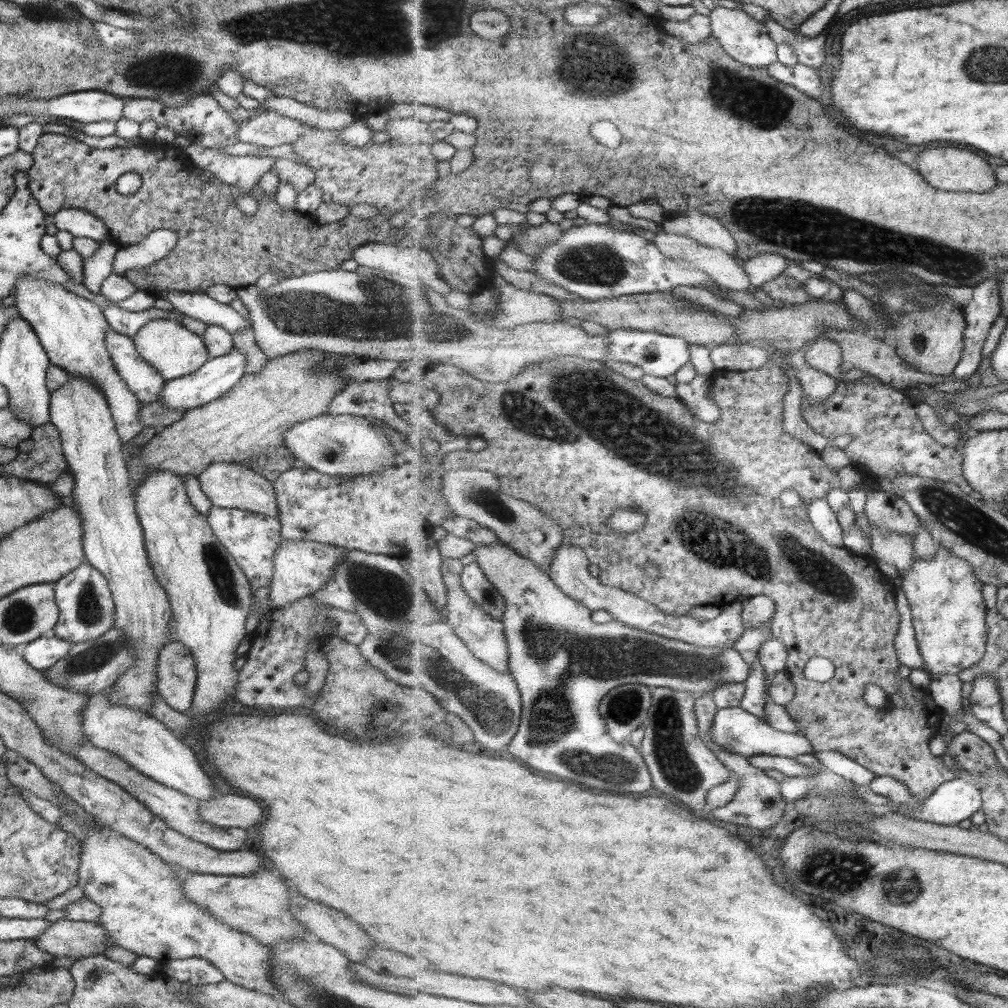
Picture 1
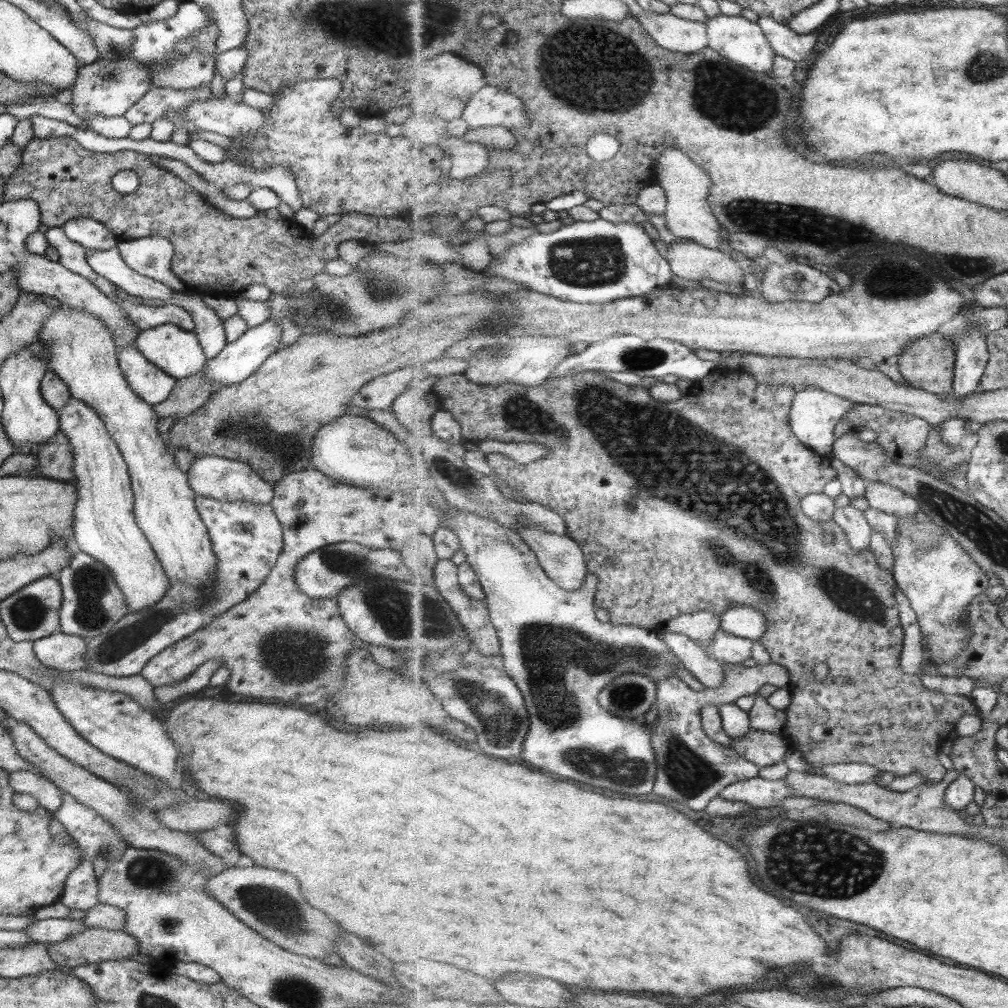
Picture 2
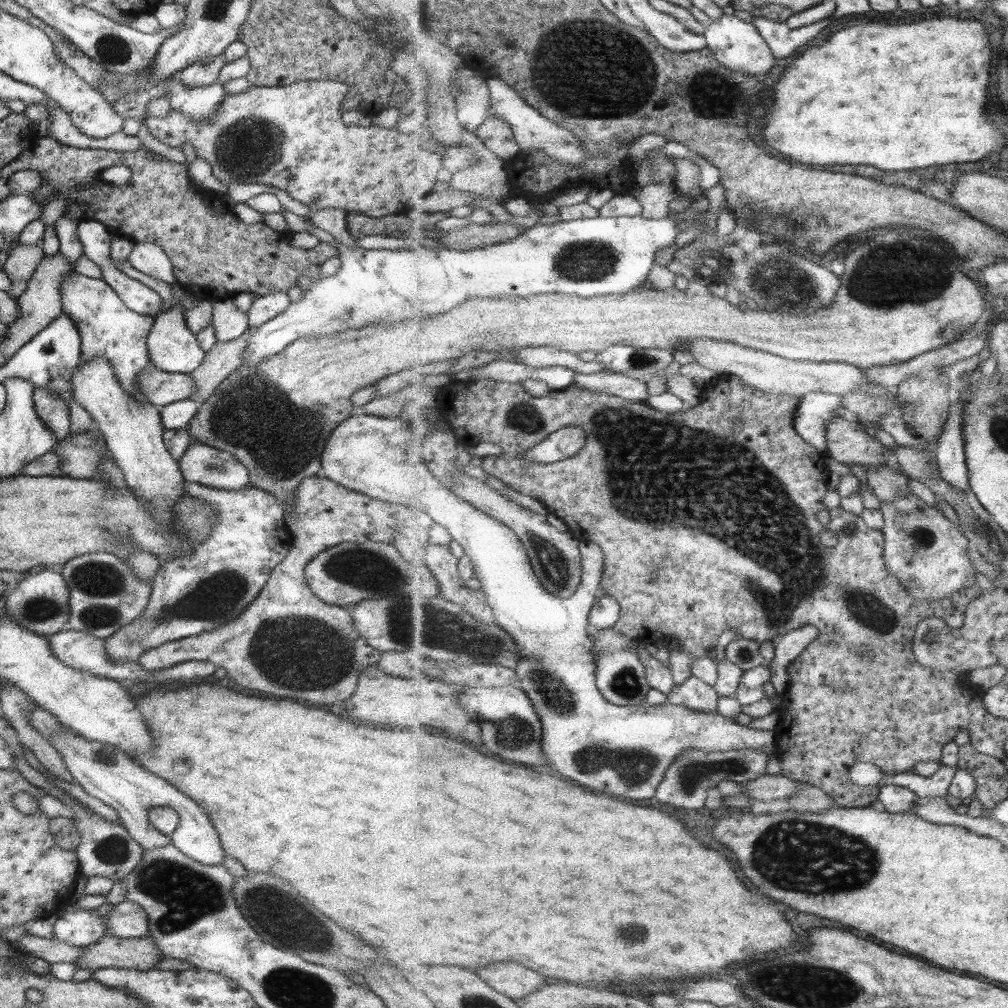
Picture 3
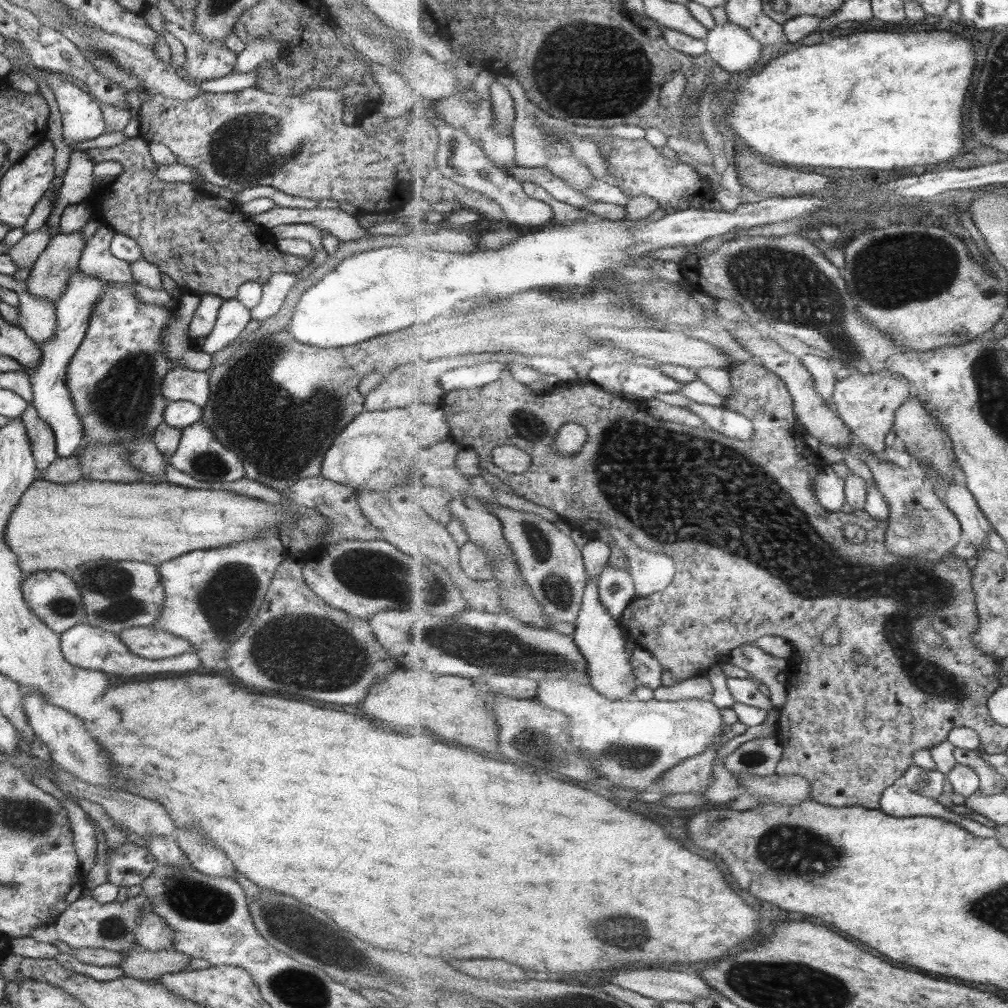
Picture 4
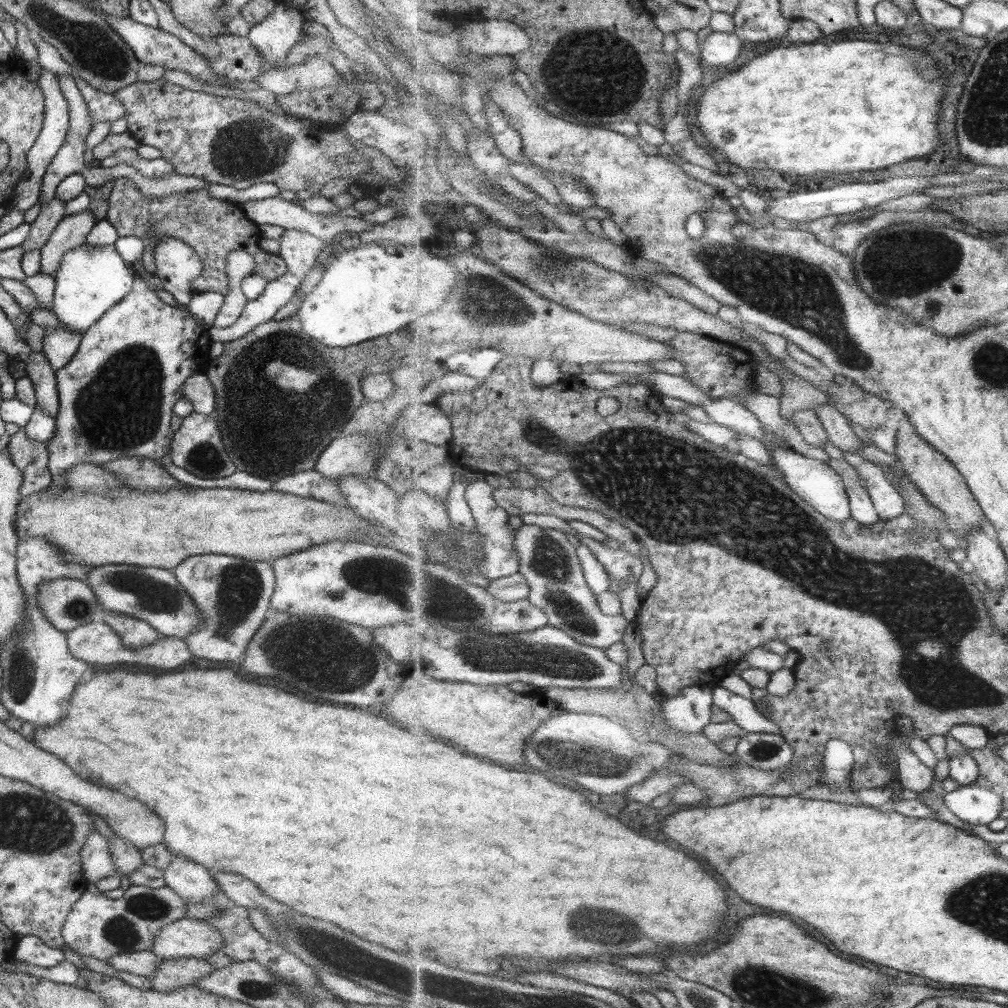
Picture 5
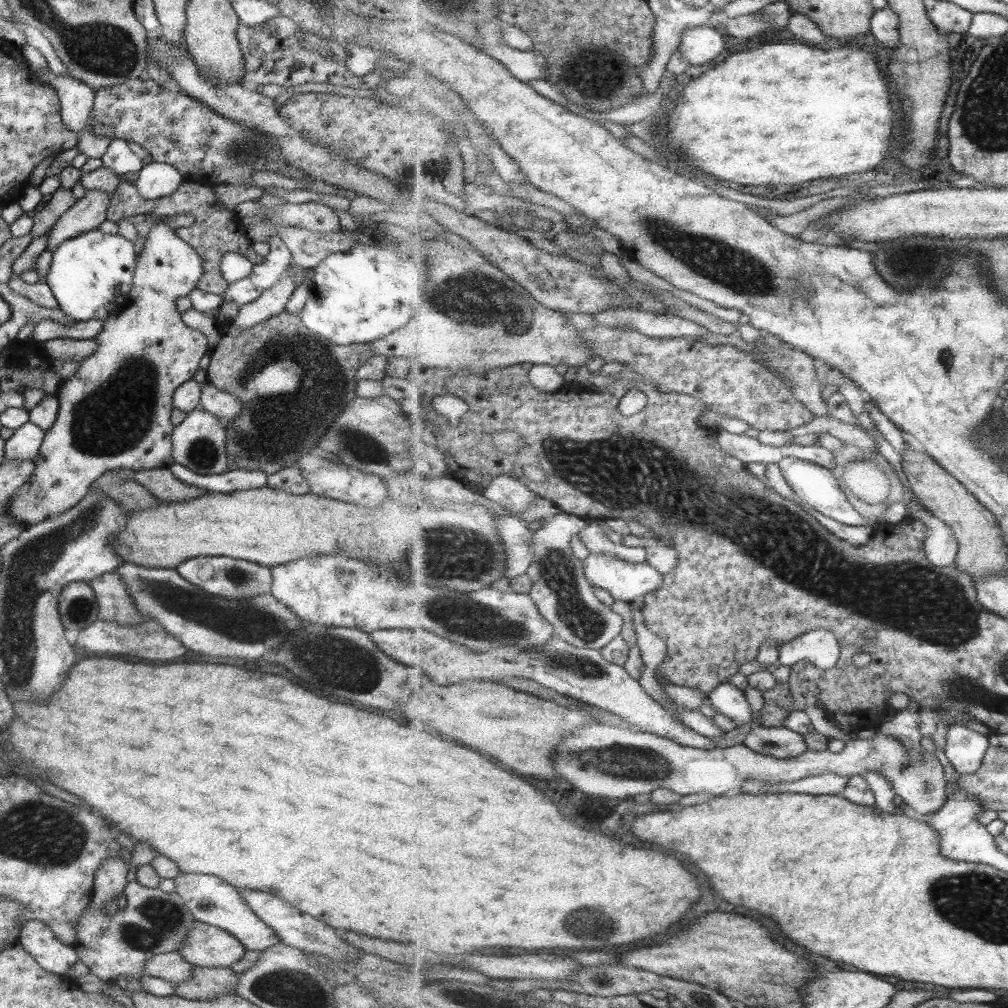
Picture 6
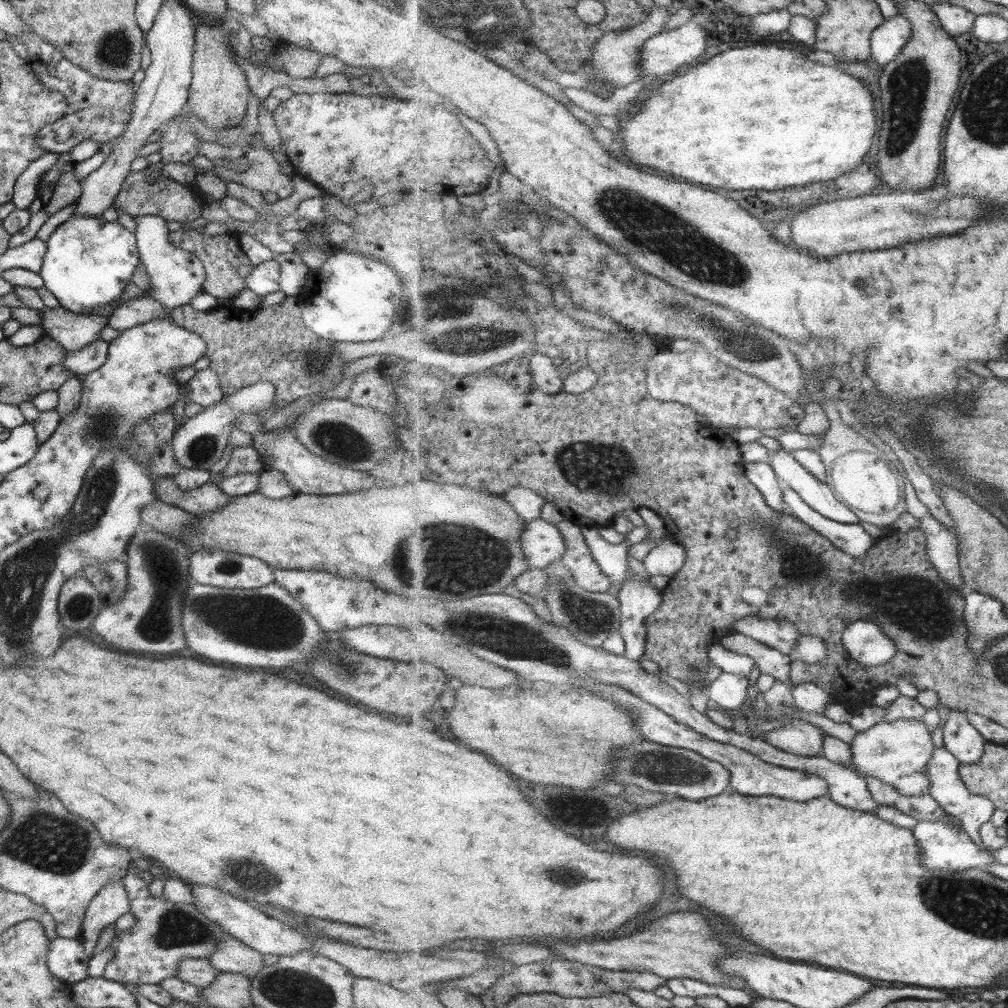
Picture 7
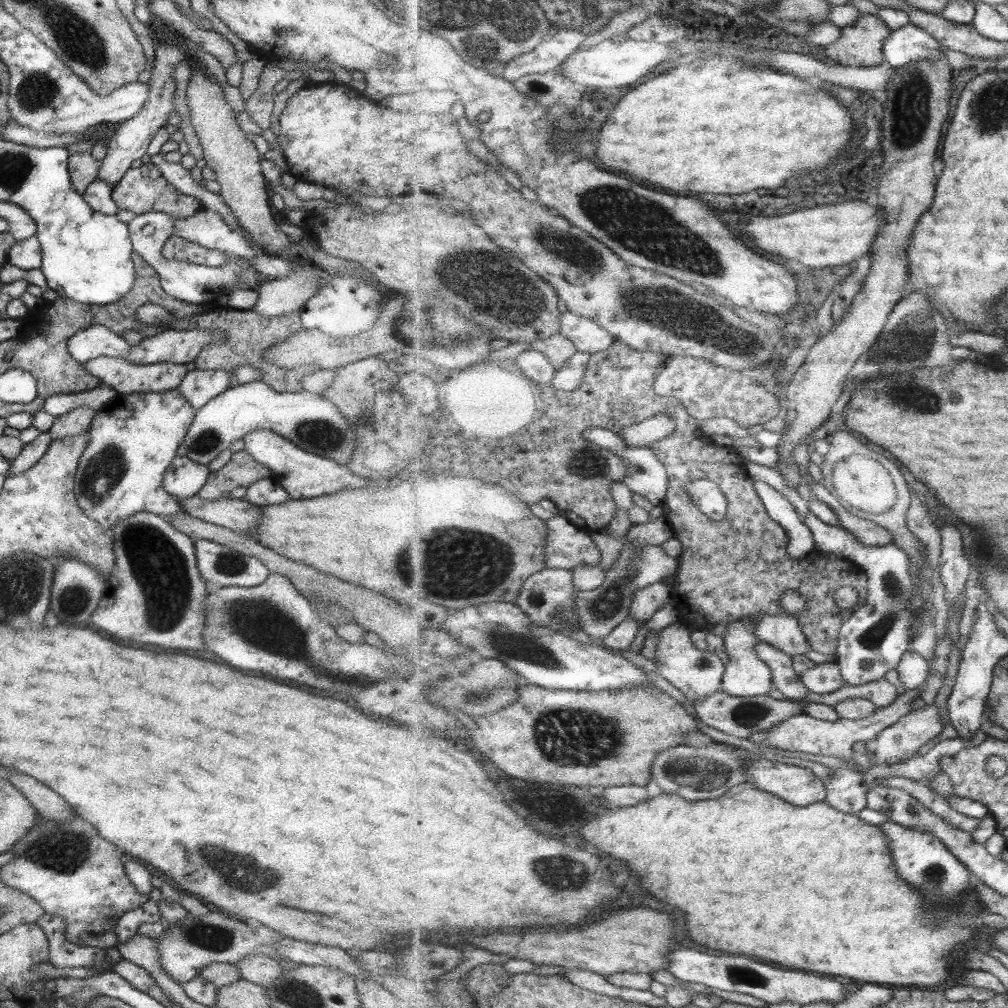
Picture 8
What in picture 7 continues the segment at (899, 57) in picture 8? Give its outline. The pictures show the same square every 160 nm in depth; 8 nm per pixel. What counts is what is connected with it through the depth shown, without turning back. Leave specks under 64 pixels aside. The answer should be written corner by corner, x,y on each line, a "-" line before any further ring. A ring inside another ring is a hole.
894,16
886,20
879,28
874,30
872,37
872,59
880,66
887,67
893,63
905,45
914,36
913,26
905,16

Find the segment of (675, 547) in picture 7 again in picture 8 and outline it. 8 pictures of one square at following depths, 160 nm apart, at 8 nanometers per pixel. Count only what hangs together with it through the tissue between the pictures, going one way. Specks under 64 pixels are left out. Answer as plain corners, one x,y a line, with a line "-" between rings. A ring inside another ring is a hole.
624,542
621,555
614,565
606,570
606,579
604,583
592,591
576,592
575,602
578,603
580,610
580,628
591,638
603,640
611,631
619,626
627,617
630,616
633,602
633,595
643,589
643,586
649,586
656,582
662,582
665,577
677,575
679,570
679,558
675,559
667,555
665,549
659,542
635,548

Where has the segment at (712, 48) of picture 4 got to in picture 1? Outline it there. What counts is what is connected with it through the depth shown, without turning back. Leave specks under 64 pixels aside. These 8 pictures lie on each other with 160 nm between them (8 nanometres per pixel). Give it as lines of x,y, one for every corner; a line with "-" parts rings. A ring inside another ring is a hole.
715,6
710,13
712,35
721,43
729,55
747,66
764,68
778,62
778,44
771,38
764,23
749,16
743,9

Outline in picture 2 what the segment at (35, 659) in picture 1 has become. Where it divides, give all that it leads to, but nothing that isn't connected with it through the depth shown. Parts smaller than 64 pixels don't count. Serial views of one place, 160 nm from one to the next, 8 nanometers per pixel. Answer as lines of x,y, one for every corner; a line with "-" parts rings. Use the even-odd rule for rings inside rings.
57,632
35,639
32,651
43,667
55,672
85,671
83,659
87,652
87,639
79,635

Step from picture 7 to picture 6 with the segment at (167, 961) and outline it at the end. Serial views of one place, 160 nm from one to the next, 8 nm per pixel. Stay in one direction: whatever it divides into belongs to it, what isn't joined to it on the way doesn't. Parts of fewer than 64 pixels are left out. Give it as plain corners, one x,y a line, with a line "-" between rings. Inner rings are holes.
129,881
124,886
126,907
123,911
117,910
109,917
101,912
102,908
85,910
76,926
76,940
72,943
79,960
88,967
89,972
108,982
113,982
117,976
142,976
144,964
156,954
173,952
181,948
184,938
192,927
192,914
185,908
183,899
175,892
163,892
160,888
145,888
137,881

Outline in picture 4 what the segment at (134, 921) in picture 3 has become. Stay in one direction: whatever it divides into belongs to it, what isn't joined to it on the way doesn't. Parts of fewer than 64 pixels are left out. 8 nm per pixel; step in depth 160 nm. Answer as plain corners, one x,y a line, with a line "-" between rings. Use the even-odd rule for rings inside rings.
142,912
134,927
136,944
145,950
165,950
174,942
174,930
153,912

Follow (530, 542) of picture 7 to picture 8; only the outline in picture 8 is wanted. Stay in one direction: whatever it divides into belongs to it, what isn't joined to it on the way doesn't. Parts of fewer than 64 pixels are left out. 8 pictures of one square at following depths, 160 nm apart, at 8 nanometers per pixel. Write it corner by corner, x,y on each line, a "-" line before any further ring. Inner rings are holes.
560,513
545,520
547,523
547,567
577,569
581,565
601,564
601,550
588,536
587,530
579,528
566,514

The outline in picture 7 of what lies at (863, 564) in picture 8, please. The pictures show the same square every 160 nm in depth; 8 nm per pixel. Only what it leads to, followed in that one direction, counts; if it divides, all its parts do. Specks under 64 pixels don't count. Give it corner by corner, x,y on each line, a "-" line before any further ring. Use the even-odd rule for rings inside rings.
785,486
785,502
790,506
793,515
809,523
811,528
831,540
835,546
851,556
863,557
873,549
876,540
865,530
863,524
843,524
819,514
808,502
803,502
800,494
793,488
-
855,621
847,626
843,644
850,657
865,667
885,665
898,653
895,641
871,621

